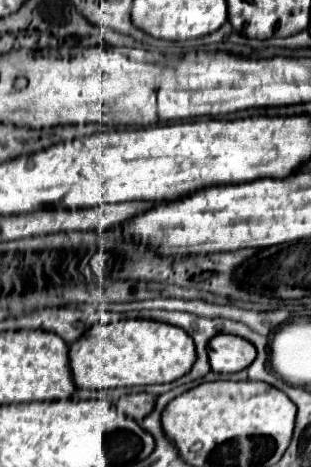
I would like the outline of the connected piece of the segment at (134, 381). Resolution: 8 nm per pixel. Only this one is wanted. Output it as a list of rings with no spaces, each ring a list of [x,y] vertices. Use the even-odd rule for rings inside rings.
[[[127,319],[93,325],[69,345],[67,357],[75,387],[101,391],[113,387],[171,383],[191,369],[195,361],[195,345],[181,327],[151,319]]]

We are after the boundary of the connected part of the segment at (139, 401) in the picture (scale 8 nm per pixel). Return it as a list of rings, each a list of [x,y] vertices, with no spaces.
[[[141,391],[141,393],[129,393],[129,395],[123,395],[121,397],[121,409],[127,417],[139,421],[147,415],[147,411],[153,409],[153,403],[155,403],[155,397]]]

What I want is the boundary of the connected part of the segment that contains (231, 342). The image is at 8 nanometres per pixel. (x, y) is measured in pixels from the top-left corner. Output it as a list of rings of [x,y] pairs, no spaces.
[[[219,333],[209,341],[209,365],[215,373],[237,373],[241,369],[247,369],[257,351],[255,347],[237,335]]]

